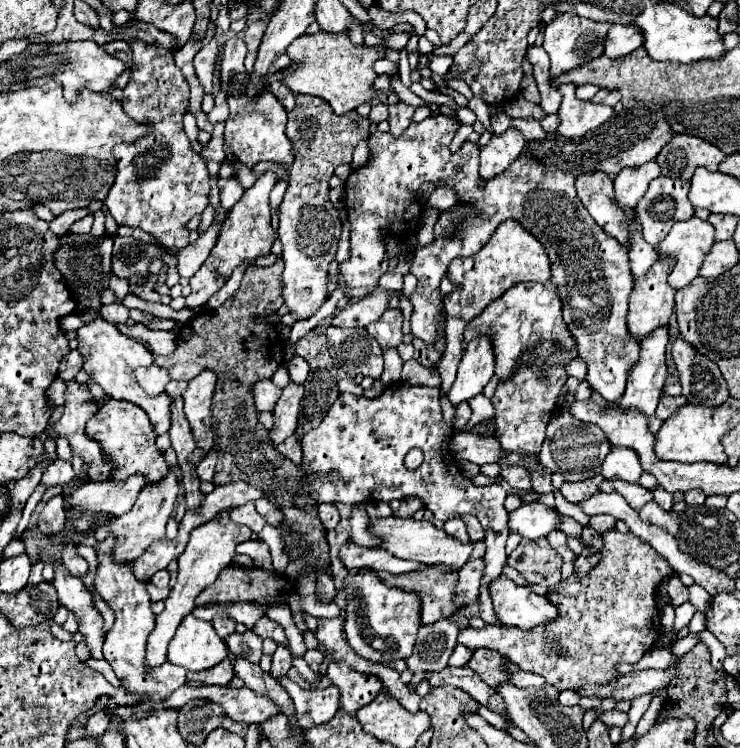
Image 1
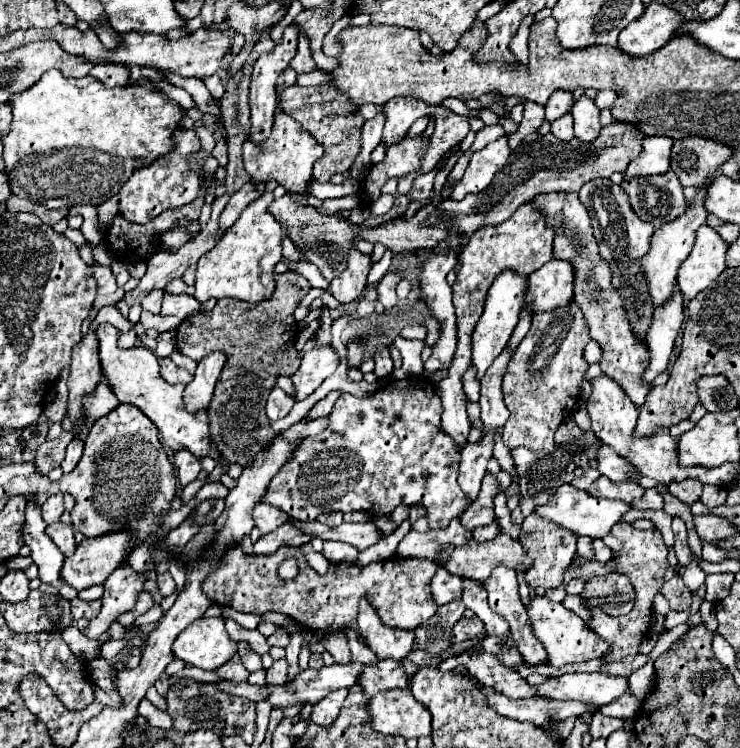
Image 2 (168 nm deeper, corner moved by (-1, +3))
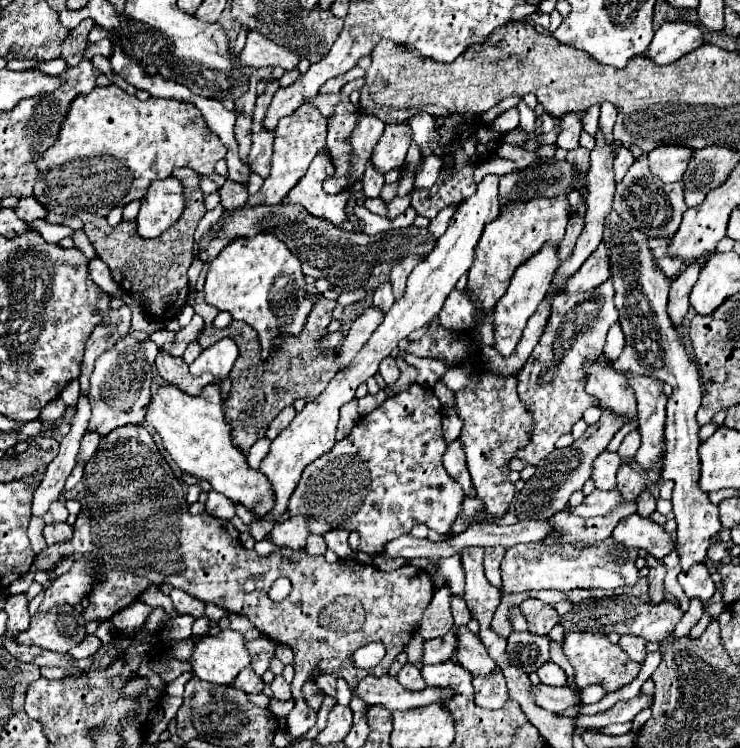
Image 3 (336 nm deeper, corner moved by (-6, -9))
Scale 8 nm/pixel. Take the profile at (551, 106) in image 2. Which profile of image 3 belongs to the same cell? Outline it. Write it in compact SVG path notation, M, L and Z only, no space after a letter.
M568 112L566 116L560 118L560 124L558 124L558 138L556 138L556 146L564 148L564 150L572 150L578 146L578 136L580 136L580 130L582 130L582 124L580 124L580 114L572 114Z

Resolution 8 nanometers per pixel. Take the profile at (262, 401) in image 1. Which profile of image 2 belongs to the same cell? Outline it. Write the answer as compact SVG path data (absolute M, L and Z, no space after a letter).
M273 388L267 400L267 412L275 412L275 420L279 420L289 414L293 404L295 404L295 398L287 396L281 388Z

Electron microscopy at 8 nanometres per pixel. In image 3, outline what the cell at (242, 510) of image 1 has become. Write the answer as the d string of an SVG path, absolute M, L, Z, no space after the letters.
M292 516L284 522L274 522L274 528L270 532L270 540L276 546L286 546L292 550L300 550L306 544L308 538L308 528L304 516Z

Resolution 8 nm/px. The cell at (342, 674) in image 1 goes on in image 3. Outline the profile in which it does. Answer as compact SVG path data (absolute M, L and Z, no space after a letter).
M406 664L406 666L400 670L400 674L398 674L398 684L402 684L404 688L410 688L410 690L422 690L422 688L426 688L420 670L418 670L416 666L412 666L412 664Z

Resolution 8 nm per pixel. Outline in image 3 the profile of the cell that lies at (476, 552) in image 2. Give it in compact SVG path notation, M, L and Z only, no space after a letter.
M612 538L596 542L588 548L574 548L554 540L516 544L506 550L502 558L502 588L500 596L508 596L524 590L572 590L572 588L602 588L614 590L618 586L632 586L638 580L638 568L634 560L638 548L626 548Z

